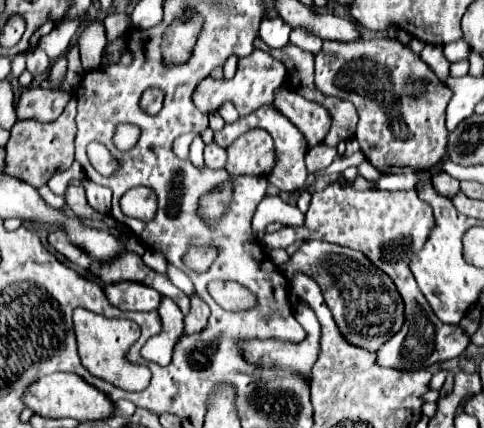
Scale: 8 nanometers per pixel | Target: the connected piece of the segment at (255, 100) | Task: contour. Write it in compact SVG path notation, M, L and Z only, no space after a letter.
M254 49L248 57L240 59L240 67L232 79L214 81L208 77L200 83L200 107L198 109L202 113L210 113L210 111L216 111L224 101L230 101L230 103L234 103L238 113L244 117L244 115L256 111L256 107L270 105L274 101L274 91L284 83L284 79L286 79L284 65L280 61L276 61L274 57L270 57L266 51Z

